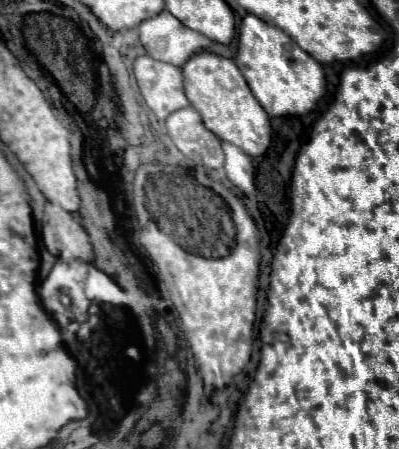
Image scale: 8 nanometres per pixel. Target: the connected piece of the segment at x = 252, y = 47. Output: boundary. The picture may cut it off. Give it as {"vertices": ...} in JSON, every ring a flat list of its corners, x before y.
{"vertices":[[249,14,243,18,241,28,239,28,239,50,235,56,235,64,245,76,253,96,259,100,263,110,269,116,301,116,307,114,315,108,317,100,325,94,325,74,321,64,311,58,307,52,303,52,283,30,265,24,261,18]]}

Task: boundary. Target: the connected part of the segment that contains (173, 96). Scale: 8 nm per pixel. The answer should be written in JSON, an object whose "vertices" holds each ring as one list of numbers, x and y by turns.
{"vertices":[[139,56,133,72,147,106,159,120,165,120,175,110,189,106,183,92,181,70,177,66,153,60,149,56]]}

